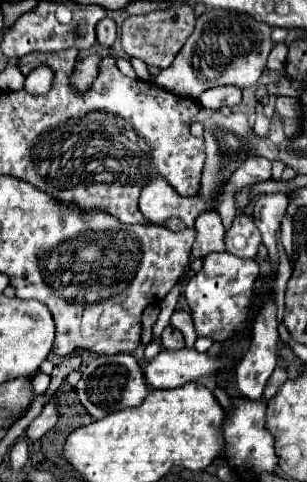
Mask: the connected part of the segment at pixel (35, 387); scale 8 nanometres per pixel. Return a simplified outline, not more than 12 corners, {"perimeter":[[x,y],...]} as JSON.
{"perimeter":[[36,372],[32,378],[32,402],[46,392],[50,376]]}

